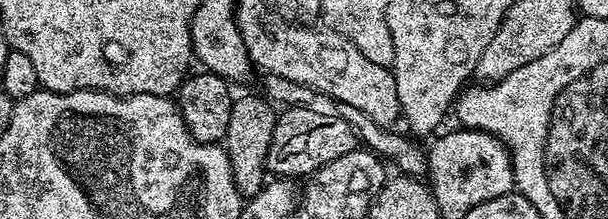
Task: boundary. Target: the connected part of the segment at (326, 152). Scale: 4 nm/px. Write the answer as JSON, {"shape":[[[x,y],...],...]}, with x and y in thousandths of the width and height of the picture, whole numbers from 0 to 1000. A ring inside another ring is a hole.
{"shape":[[[465,493],[457,516],[454,598],[447,598],[447,653],[438,712],[439,776],[457,817],[492,817],[515,799],[521,772],[572,689],[590,676],[586,598],[563,534],[523,525],[498,493]]]}

